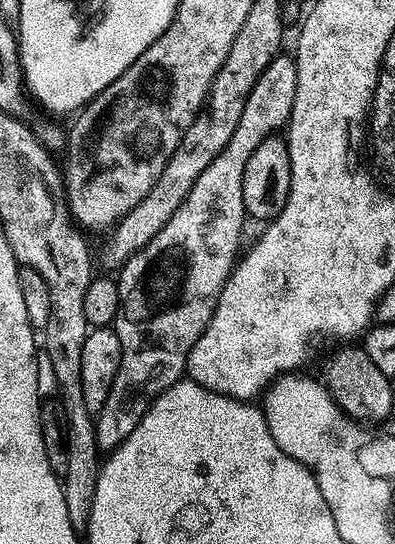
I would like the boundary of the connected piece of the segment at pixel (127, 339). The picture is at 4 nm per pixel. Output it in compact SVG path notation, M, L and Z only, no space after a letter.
M280 54L260 74L256 86L252 86L252 94L248 94L248 102L244 102L244 114L240 114L240 122L232 138L228 138L228 146L216 154L212 166L196 178L196 186L188 194L188 198L168 218L168 226L148 242L139 252L123 264L116 279L120 290L120 310L113 322L116 338L120 338L120 370L116 370L116 382L112 382L112 390L108 390L108 398L104 406L96 414L94 429L98 451L109 454L122 445L136 430L136 426L144 418L150 403L164 390L168 390L177 380L183 379L186 371L186 355L196 346L196 342L204 334L210 324L212 314L218 305L222 287L230 279L230 273L239 255L238 243L242 240L242 220L247 219L244 198L242 197L242 175L248 158L252 158L252 150L264 142L268 135L285 129L290 123L292 106L296 102L296 74L298 65L293 55Z

